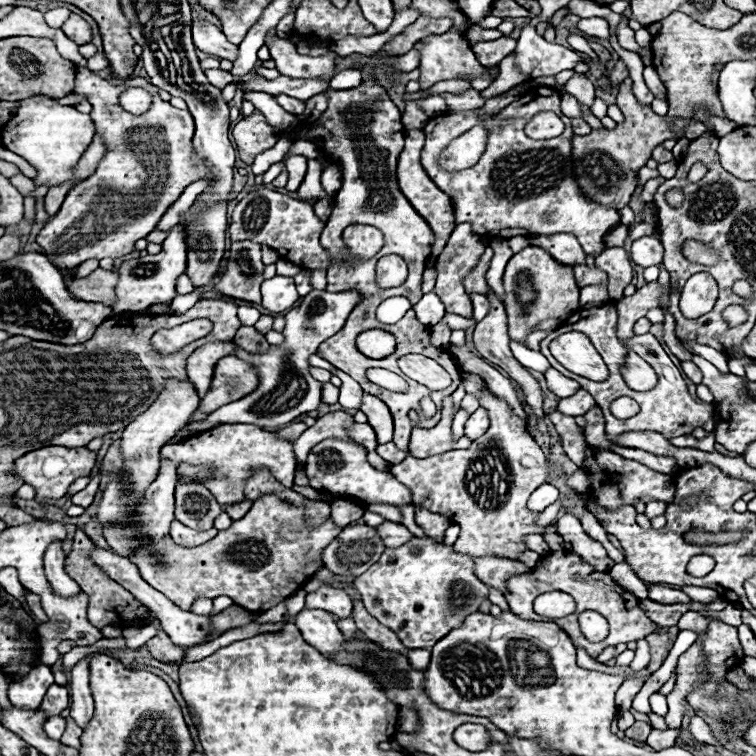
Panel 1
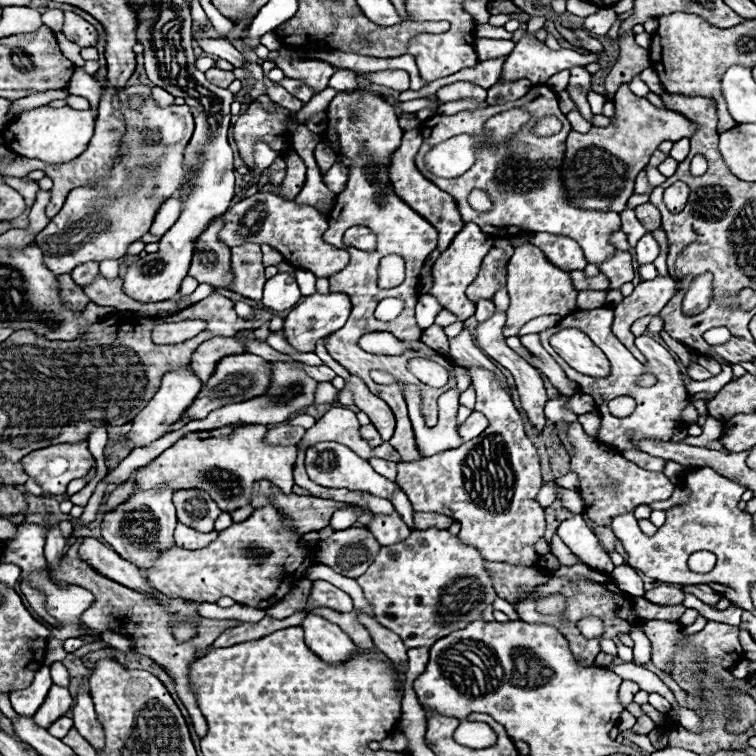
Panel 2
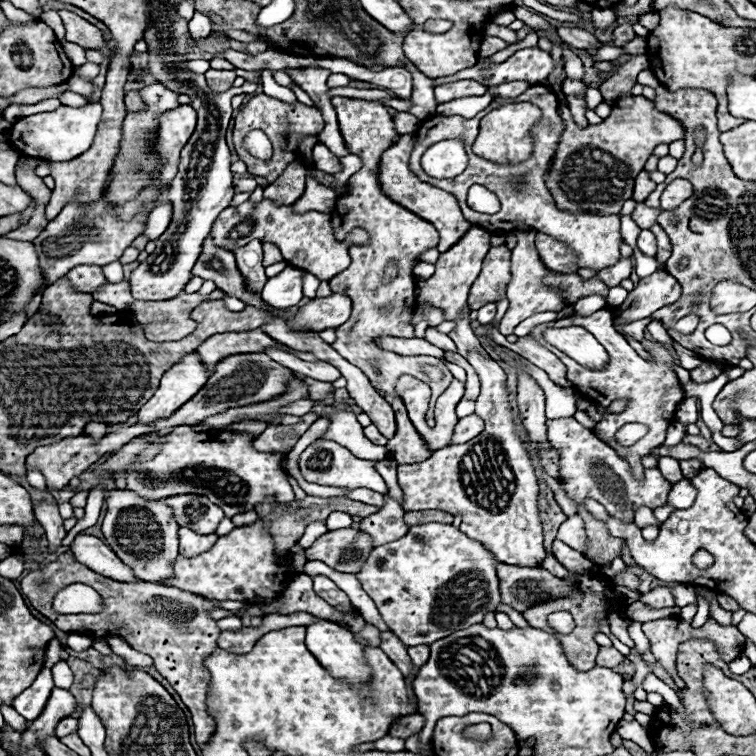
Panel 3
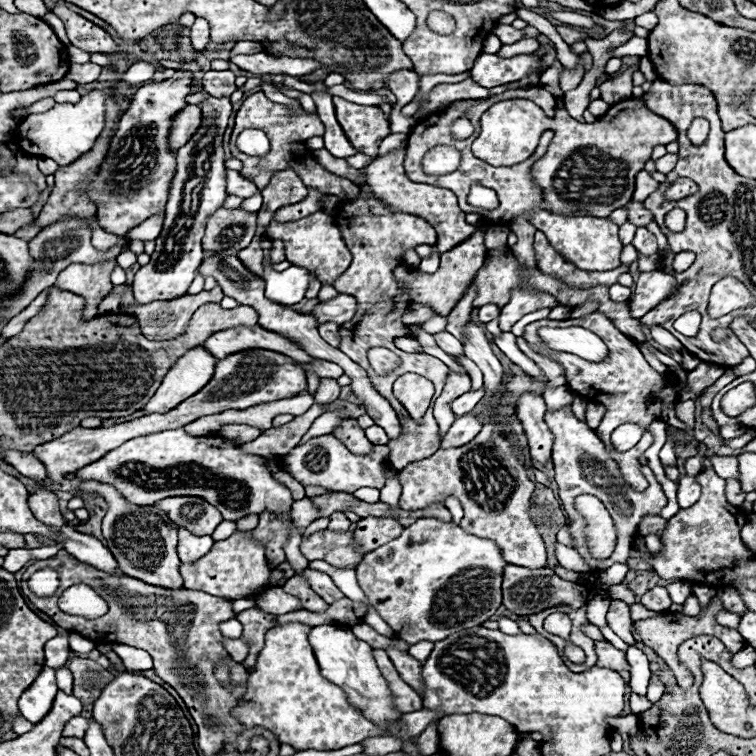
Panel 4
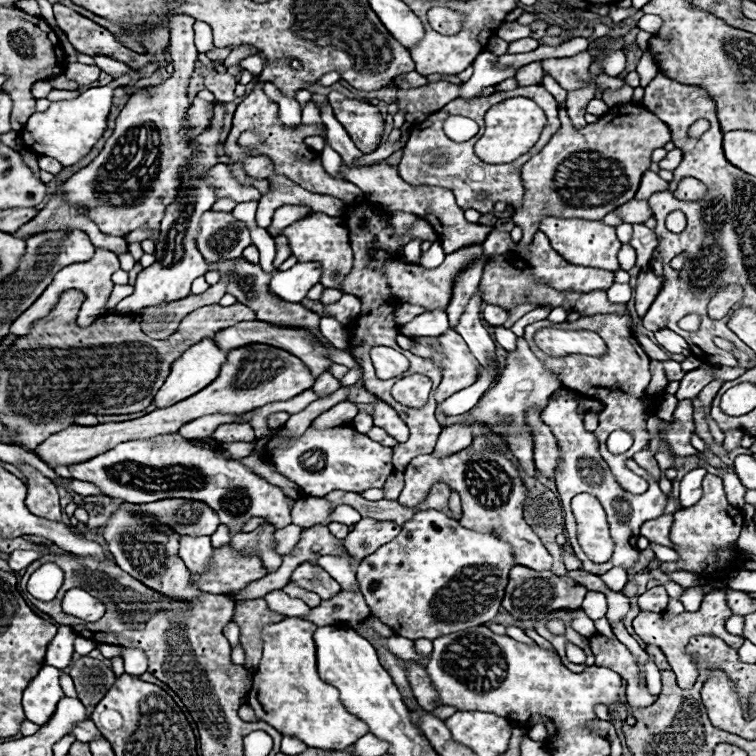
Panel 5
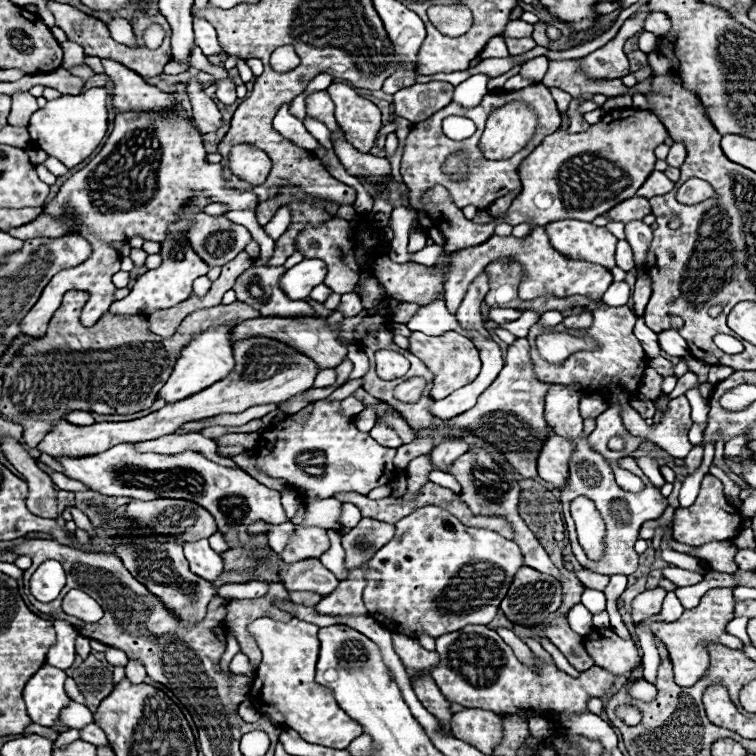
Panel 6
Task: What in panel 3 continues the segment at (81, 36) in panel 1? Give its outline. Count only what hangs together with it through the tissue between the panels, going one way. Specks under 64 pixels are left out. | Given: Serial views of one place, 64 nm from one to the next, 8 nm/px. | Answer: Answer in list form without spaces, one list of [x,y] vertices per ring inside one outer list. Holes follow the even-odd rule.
[[[58,10],[58,12],[64,20],[68,42],[80,44],[86,50],[100,50],[106,44],[104,38],[102,38],[102,32],[94,24],[86,22],[84,18],[80,18],[74,12],[68,12],[68,10]]]

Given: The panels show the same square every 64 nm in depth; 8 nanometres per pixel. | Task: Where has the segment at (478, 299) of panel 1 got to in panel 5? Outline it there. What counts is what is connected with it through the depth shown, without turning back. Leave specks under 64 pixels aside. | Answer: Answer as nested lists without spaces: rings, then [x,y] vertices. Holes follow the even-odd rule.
[[[488,304],[488,306],[484,306],[484,310],[482,310],[482,318],[484,318],[484,322],[488,322],[490,326],[502,326],[504,320],[508,318],[508,312],[506,312],[504,308],[500,308],[500,306]]]

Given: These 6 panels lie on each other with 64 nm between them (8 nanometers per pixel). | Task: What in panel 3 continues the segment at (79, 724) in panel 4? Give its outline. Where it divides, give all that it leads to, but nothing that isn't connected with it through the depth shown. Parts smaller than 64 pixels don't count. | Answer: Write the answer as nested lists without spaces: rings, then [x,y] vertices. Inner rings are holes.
[[[64,718],[64,720],[58,722],[54,734],[56,734],[58,738],[62,738],[62,736],[68,736],[68,734],[72,734],[72,732],[76,732],[76,730],[78,730],[76,718]]]

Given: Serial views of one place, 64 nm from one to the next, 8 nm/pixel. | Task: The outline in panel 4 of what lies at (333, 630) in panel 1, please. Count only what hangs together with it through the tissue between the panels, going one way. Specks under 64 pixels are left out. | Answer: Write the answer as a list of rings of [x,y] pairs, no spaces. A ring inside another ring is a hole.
[[[338,624],[314,626],[308,634],[308,642],[314,650],[318,664],[320,664],[322,676],[328,678],[330,682],[338,684],[340,688],[344,688],[348,694],[348,700],[356,708],[360,708],[368,720],[372,720],[376,724],[384,724],[384,728],[386,728],[384,736],[400,738],[396,734],[396,726],[398,726],[398,720],[402,714],[392,708],[392,696],[390,696],[388,686],[384,684],[386,680],[380,676],[380,670],[372,658],[372,648],[366,642],[358,640],[352,634],[352,630],[338,626]]]

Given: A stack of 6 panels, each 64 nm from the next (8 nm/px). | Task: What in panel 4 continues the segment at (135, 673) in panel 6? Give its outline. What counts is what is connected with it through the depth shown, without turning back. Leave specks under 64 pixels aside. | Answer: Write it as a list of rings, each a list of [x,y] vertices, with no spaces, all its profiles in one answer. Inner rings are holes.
[[[112,642],[112,650],[122,658],[126,670],[150,670],[152,668],[152,658],[148,652],[140,650],[140,648],[132,648],[120,642]]]

